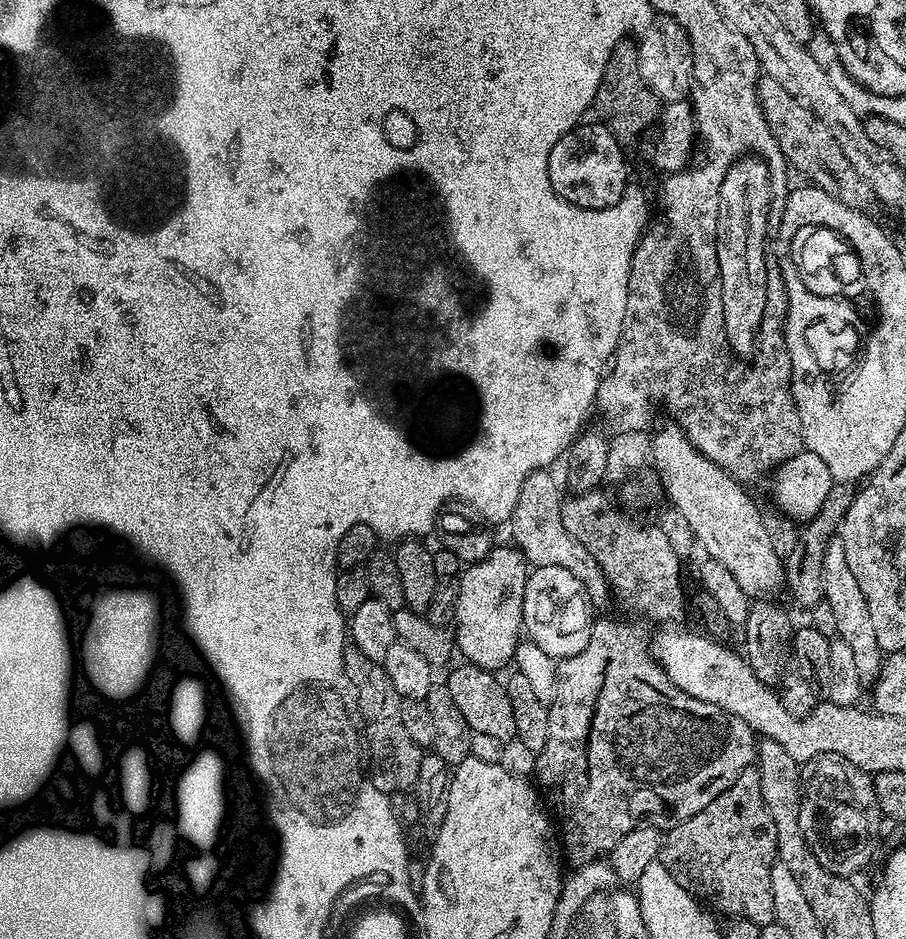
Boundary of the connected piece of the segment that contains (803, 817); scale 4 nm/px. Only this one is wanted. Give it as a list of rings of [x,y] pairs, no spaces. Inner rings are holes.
[[[822,754],[821,756],[815,756],[814,758],[803,761],[800,764],[800,813],[798,814],[798,822],[802,826],[802,834],[814,854],[814,858],[818,858],[818,862],[822,862],[822,866],[826,866],[826,870],[830,870],[830,874],[838,874],[839,876],[852,878],[855,877],[855,872],[862,871],[872,860],[872,851],[876,848],[876,835],[880,832],[880,822],[882,822],[878,798],[875,797],[872,781],[873,777],[869,773],[863,772],[858,766],[846,762],[836,754]]]

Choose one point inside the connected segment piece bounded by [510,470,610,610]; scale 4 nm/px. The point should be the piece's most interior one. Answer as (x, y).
(537, 532)

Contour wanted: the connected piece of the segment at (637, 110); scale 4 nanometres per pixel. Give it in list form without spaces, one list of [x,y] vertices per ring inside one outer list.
[[[631,39],[619,40],[606,62],[606,70],[602,74],[602,82],[596,91],[594,109],[601,121],[608,125],[617,138],[636,136],[643,133],[657,119],[662,104],[657,95],[644,84],[637,74],[605,74],[605,72],[636,72],[638,71],[637,45]]]

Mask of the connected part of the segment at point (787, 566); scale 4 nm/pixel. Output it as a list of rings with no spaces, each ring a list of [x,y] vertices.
[[[848,482],[833,483],[830,494],[826,494],[826,502],[822,502],[822,510],[803,525],[800,541],[789,550],[784,560],[784,581],[786,590],[792,594],[804,608],[812,608],[824,599],[824,554],[830,547],[828,539],[837,535],[840,519],[850,510],[850,502],[854,495],[854,488]]]

